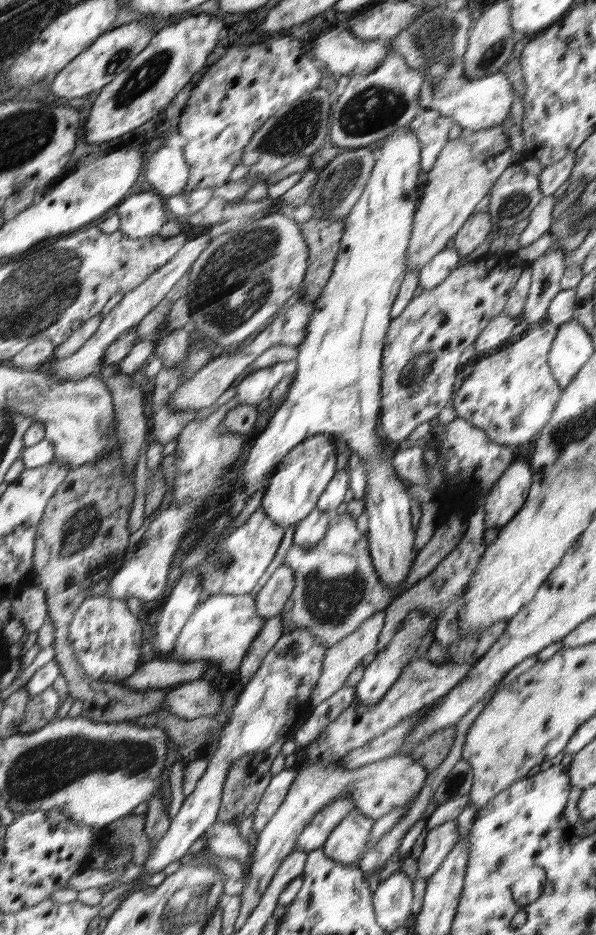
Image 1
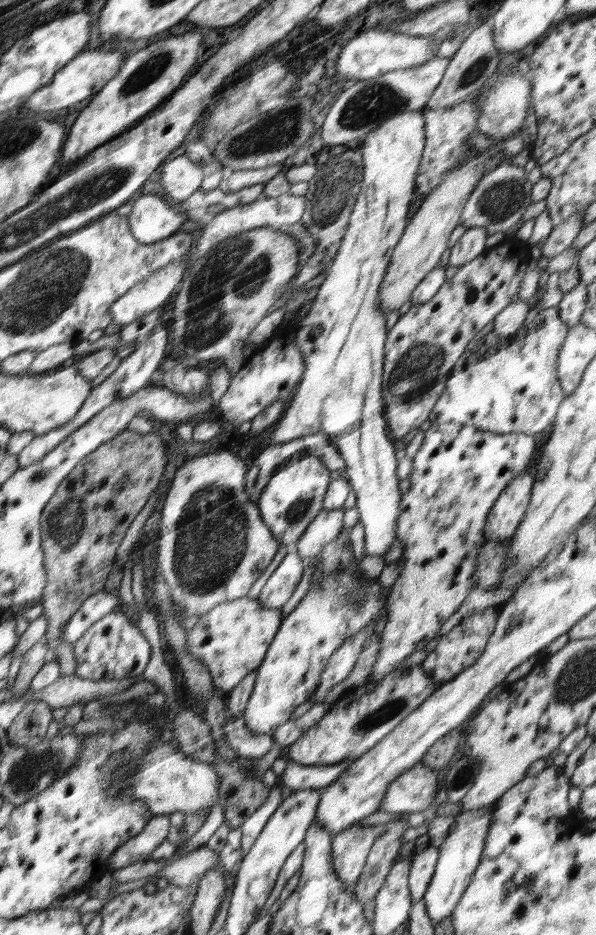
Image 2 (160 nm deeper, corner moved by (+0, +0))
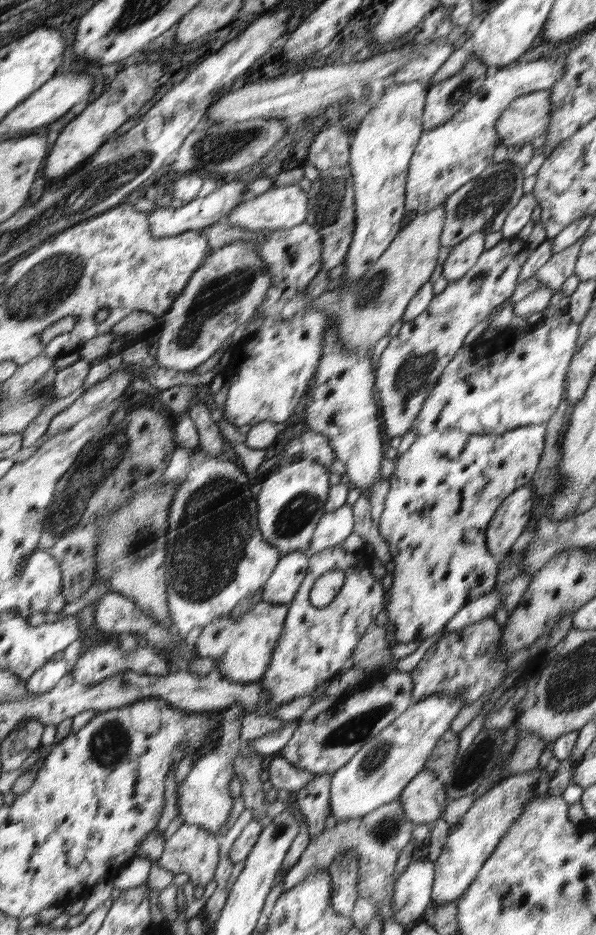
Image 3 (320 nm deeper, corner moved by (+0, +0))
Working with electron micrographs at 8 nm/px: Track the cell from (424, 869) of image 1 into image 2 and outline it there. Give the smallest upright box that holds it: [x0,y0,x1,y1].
[408,844,440,905]

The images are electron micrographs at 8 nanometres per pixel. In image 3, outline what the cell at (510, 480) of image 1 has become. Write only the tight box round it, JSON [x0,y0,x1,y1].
[489,484,533,560]

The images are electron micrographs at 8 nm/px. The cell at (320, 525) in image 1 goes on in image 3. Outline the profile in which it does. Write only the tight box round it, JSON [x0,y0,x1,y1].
[304,504,354,558]

